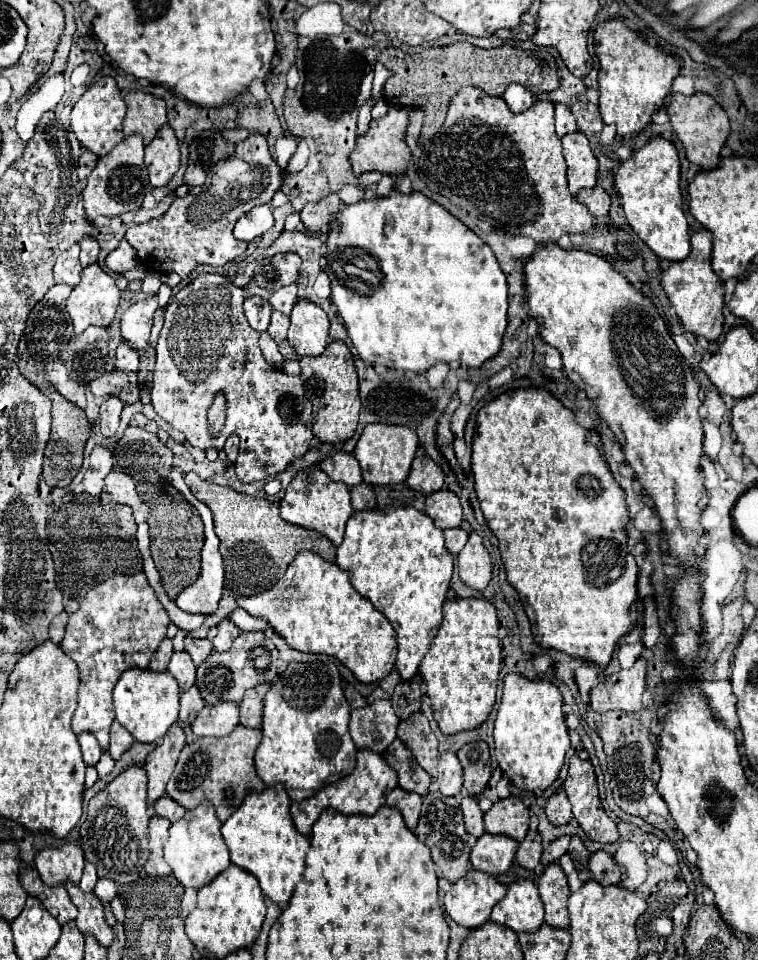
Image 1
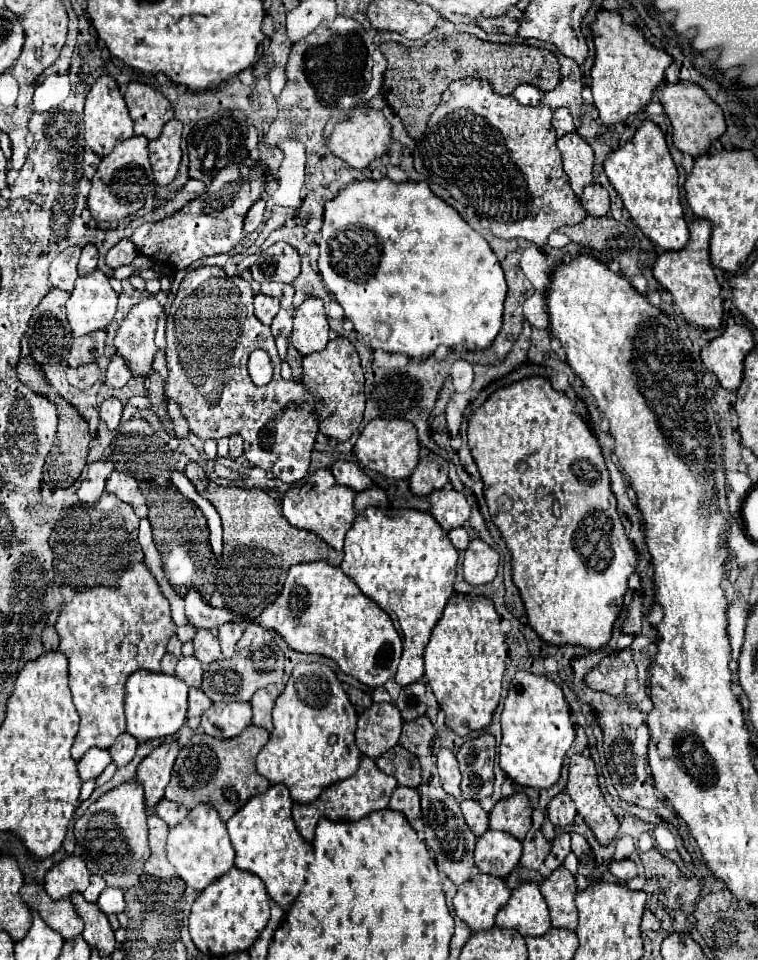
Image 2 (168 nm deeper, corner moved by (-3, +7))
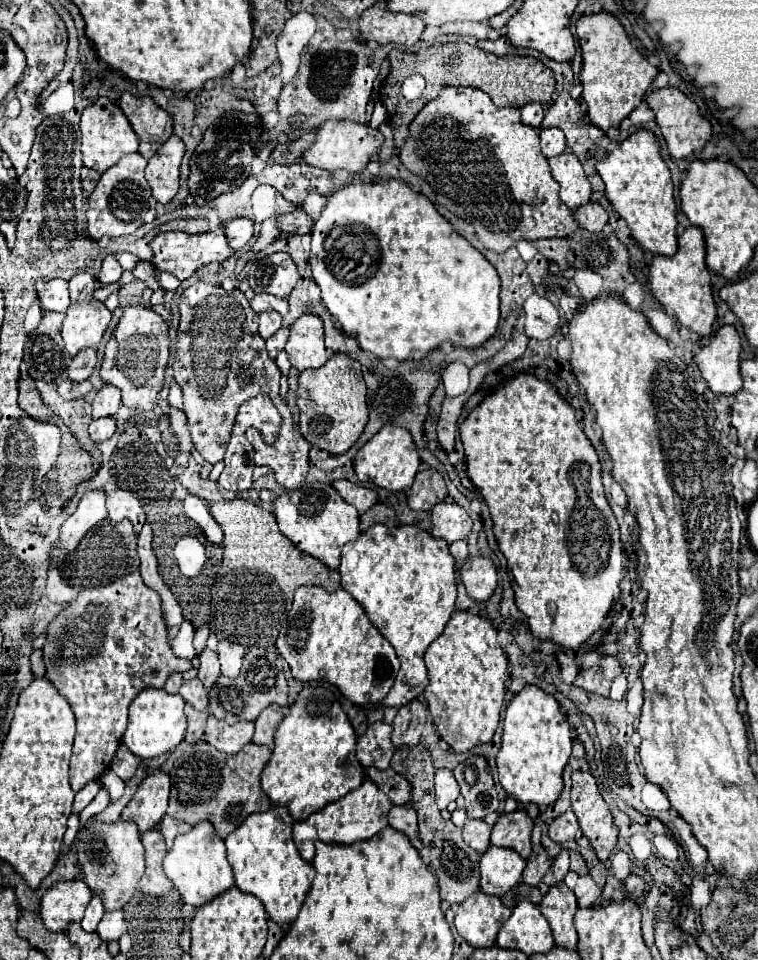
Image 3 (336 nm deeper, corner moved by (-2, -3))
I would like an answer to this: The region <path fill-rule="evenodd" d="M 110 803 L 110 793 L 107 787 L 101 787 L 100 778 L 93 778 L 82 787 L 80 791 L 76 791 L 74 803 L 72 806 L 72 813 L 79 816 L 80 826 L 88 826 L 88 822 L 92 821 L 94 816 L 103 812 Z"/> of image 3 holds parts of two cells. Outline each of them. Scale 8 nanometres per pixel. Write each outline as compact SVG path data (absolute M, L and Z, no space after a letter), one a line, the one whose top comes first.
M93 778L91 781L88 781L88 783L84 785L80 791L76 791L72 806L72 813L81 813L83 808L86 807L90 801L93 801L95 796L97 796L97 792L99 792L100 787L100 778Z
M100 787L99 792L97 792L97 796L90 801L90 803L83 808L81 813L78 813L80 826L88 826L88 822L92 821L94 816L103 812L104 809L110 803L110 793L107 790L107 787Z

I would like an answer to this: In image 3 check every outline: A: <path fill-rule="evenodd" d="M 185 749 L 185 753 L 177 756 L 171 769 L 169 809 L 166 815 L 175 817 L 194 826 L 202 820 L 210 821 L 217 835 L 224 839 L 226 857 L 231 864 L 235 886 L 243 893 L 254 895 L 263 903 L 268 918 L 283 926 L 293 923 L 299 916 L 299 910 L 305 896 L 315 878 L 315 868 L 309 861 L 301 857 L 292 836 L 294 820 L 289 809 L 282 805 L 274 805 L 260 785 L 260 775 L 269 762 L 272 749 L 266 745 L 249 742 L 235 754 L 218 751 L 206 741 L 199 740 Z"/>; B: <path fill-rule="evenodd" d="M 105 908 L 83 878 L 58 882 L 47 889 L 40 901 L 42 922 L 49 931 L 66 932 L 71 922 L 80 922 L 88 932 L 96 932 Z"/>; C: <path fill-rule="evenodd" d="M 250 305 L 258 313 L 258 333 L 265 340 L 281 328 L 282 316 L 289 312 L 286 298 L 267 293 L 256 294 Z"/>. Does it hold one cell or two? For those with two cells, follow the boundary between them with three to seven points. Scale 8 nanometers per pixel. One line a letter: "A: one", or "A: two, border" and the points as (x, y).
A: two, border (271, 803), (266, 810), (253, 812), (224, 840)
B: two, border (94, 894), (90, 898), (80, 922)
C: two, border (258, 314), (264, 310), (272, 309), (281, 316)

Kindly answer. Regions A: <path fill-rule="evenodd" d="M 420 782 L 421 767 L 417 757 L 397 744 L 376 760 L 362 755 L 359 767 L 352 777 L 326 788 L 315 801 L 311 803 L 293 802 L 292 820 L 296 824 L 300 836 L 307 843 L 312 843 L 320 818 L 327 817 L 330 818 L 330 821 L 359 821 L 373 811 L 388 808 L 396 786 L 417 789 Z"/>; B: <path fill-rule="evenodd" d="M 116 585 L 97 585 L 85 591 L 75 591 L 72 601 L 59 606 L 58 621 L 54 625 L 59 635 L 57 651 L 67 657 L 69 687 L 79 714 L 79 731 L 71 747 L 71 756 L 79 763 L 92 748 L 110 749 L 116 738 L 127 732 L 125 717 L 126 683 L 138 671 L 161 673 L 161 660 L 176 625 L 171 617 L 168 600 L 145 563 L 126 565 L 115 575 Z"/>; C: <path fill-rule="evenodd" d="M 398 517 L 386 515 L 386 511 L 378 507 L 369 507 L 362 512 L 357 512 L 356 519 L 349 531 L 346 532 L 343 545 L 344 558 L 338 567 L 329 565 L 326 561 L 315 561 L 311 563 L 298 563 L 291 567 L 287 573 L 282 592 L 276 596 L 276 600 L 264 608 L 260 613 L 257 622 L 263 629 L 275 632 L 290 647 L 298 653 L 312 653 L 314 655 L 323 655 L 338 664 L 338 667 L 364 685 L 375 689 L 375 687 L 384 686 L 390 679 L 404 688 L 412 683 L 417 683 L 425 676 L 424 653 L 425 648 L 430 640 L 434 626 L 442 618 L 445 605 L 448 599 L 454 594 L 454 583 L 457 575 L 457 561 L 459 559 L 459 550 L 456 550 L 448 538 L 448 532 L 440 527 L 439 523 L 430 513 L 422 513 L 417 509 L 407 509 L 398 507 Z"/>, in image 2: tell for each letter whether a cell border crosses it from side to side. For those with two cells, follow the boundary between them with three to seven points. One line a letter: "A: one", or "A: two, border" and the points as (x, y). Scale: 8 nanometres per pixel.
A: two, border (375, 760), (374, 763), (383, 772), (392, 776), (397, 785)
B: one
C: two, border (339, 565), (339, 568), (387, 614), (401, 640), (402, 651), (394, 677)

